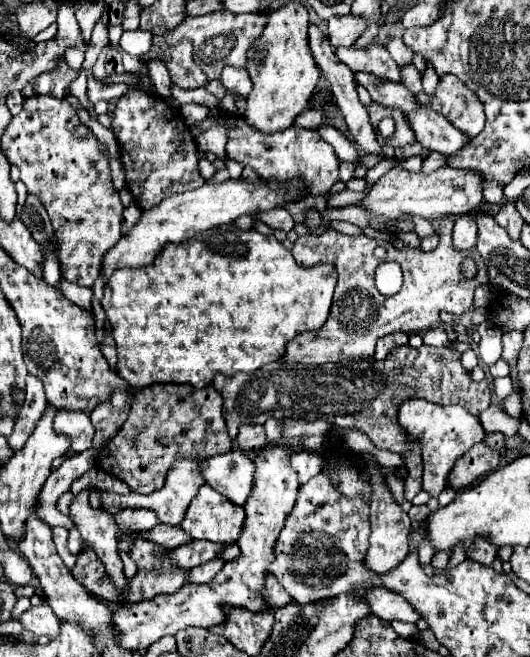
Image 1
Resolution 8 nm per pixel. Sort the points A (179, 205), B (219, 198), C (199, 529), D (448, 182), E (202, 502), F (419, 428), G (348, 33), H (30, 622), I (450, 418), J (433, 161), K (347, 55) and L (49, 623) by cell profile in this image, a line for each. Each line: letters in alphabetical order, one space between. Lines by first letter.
A B
C E
D
F I
G
H L
J
K

